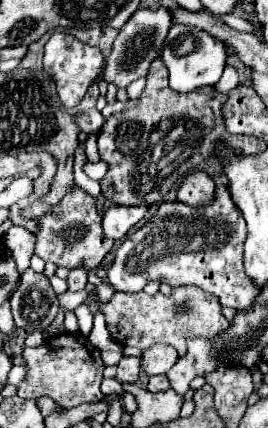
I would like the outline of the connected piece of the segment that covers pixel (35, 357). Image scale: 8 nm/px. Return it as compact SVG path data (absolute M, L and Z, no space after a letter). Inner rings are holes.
M63 333L47 339L39 347L25 347L23 357L27 361L27 377L19 385L17 395L21 399L37 399L41 395L53 399L63 409L77 407L81 403L95 403L103 399L100 385L103 380L105 364L99 355L99 349L89 343L81 333L71 335Z

